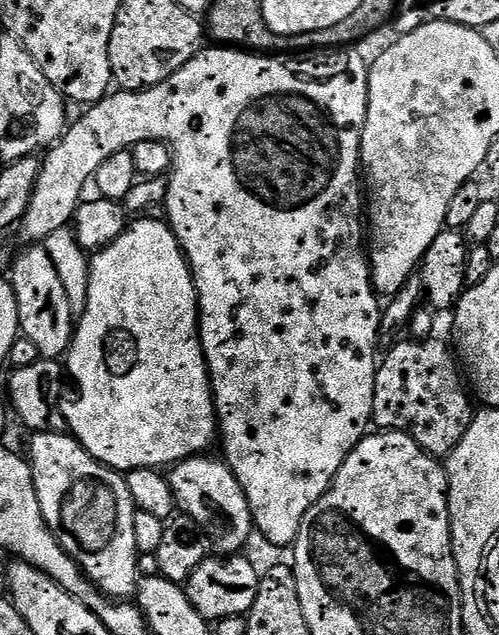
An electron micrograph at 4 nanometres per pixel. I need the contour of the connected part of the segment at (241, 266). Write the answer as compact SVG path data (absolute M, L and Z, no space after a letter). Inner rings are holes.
M230 46L211 47L215 48L204 47L192 60L185 62L177 74L165 78L165 82L157 86L142 92L115 90L90 105L84 117L68 127L42 157L39 177L33 186L33 196L23 215L21 229L27 242L46 242L53 230L61 230L72 223L67 217L67 148L83 148L83 132L91 132L91 124L131 124L131 132L151 132L154 140L171 149L165 220L191 267L199 299L199 340L203 344L203 357L207 359L211 397L215 399L217 440L220 445L223 443L221 456L231 467L237 482L241 482L241 490L245 490L258 535L260 532L269 543L283 548L286 544L287 547L294 545L305 514L331 487L331 479L339 473L347 455L368 435L372 423L377 367L375 343L381 340L381 300L371 284L369 252L365 247L365 196L361 191L359 162L359 139L367 117L369 64L363 61L361 53L355 52L359 50L327 50L306 58L280 58L275 54L256 54Z

